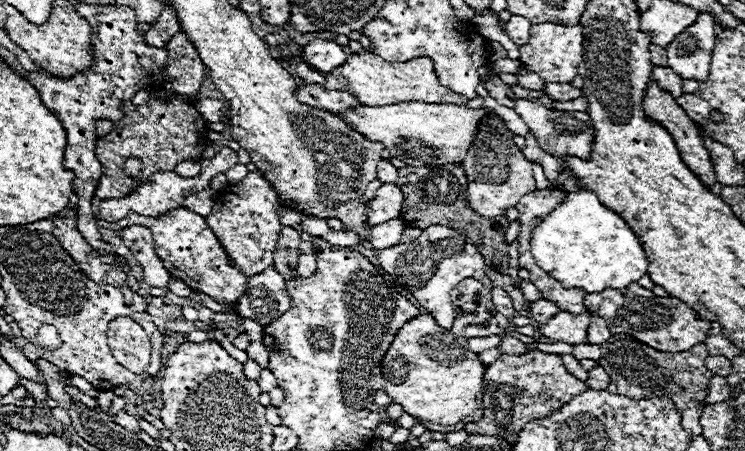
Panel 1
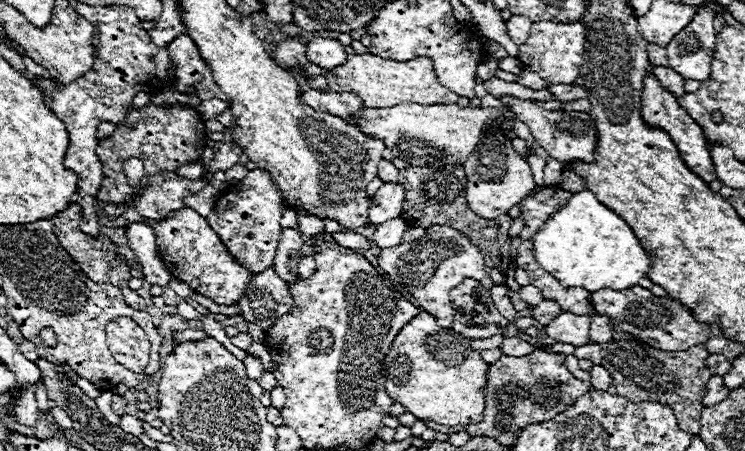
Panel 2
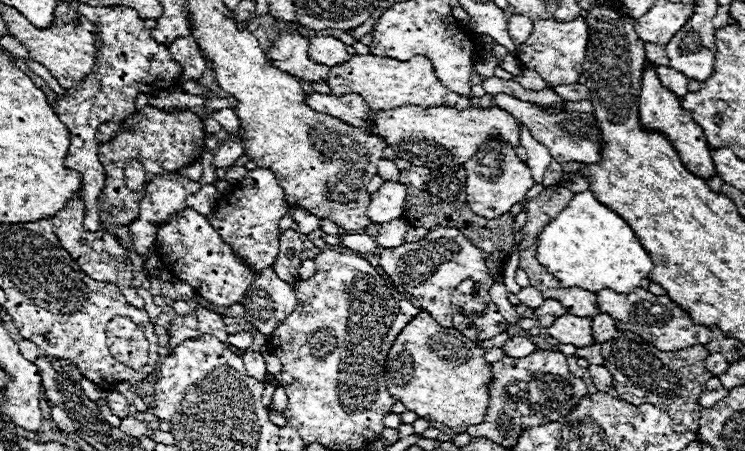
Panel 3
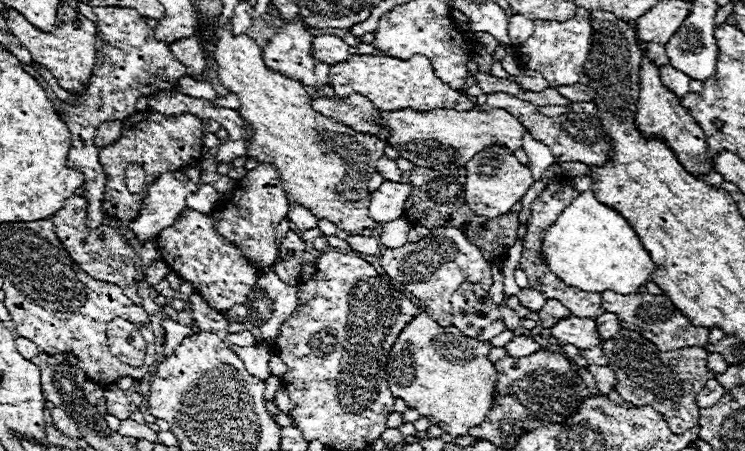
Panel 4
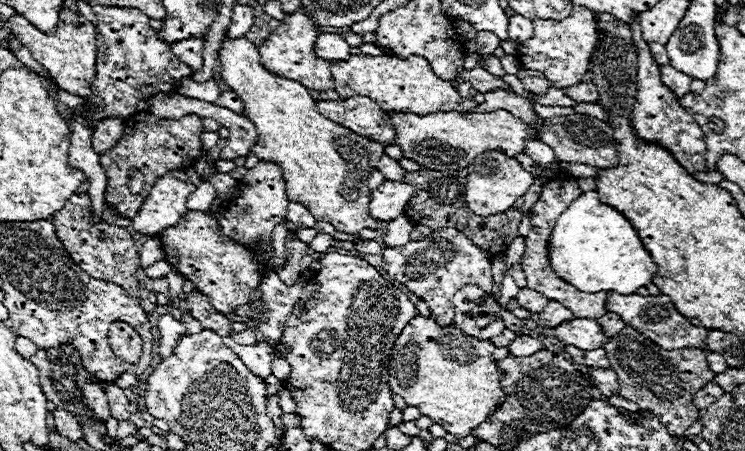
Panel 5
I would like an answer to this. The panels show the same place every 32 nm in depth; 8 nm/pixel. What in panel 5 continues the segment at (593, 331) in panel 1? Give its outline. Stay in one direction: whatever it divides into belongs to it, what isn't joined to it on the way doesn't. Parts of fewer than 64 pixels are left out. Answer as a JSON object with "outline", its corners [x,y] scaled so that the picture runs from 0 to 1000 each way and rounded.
{"outline":[[[813,692],[813,696],[811,696],[808,705],[803,705],[800,714],[808,723],[808,736],[811,736],[816,749],[827,745],[827,741],[838,727],[838,714],[830,710],[830,696],[819,696],[819,692]]]}

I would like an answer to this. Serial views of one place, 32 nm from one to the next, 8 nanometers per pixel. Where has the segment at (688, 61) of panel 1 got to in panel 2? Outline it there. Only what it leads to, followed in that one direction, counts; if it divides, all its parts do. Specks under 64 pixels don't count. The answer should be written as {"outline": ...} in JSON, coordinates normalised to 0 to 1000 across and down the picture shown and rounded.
{"outline":[[[937,18],[932,49],[894,102],[897,146],[915,173],[945,182],[953,169],[961,71],[958,71],[958,18]]]}

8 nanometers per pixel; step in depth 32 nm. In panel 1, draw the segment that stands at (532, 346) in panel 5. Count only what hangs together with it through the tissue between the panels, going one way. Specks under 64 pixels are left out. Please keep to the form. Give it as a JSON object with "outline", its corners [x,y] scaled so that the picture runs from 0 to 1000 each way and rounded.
{"outline":[[[677,745],[671,754],[671,763],[668,763],[668,776],[674,785],[703,785],[703,780],[709,780],[709,772],[698,754],[693,754],[687,745]]]}

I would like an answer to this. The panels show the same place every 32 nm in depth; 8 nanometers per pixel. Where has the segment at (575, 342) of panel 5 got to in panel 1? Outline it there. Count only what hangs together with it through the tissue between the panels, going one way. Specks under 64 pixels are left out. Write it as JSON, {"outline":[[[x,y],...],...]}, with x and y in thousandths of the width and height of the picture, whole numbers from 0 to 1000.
{"outline":[[[752,687],[744,696],[733,718],[722,718],[722,732],[728,745],[744,754],[744,758],[787,758],[787,732],[792,723],[789,696],[765,696]]]}

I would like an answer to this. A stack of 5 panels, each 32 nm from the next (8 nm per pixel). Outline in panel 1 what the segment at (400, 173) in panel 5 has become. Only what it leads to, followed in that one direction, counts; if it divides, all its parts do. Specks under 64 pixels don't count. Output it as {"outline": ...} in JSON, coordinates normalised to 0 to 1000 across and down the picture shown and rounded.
{"outline":[[[510,355],[510,364],[507,364],[507,399],[513,408],[518,408],[518,404],[532,404],[532,395],[534,395],[532,373],[521,355]]]}

